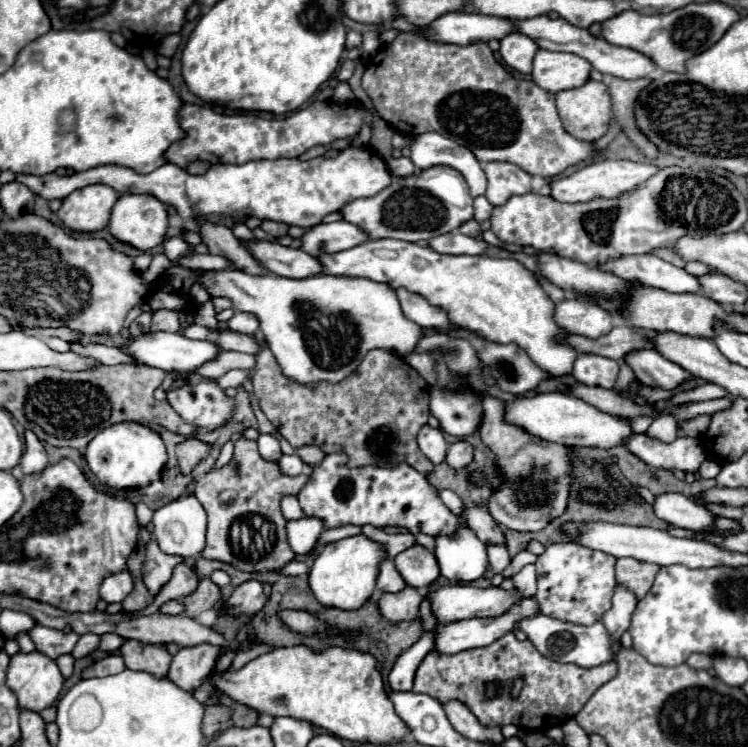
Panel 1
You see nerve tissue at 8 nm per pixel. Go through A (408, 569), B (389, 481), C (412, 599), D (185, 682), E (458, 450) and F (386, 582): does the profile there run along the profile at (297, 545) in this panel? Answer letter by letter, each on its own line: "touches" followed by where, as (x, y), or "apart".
A: apart
B: touches (317, 519)
C: apart
D: apart
E: apart
F: apart

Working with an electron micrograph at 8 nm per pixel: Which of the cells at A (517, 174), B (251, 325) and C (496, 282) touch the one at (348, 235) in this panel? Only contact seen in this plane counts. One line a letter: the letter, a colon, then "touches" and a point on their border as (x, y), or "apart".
A: apart
B: apart
C: touches (342, 249)

